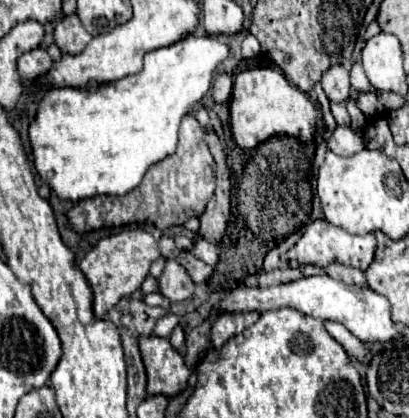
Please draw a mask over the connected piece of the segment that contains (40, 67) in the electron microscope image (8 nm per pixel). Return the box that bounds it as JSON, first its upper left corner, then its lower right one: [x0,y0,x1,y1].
[18,47,52,83]

